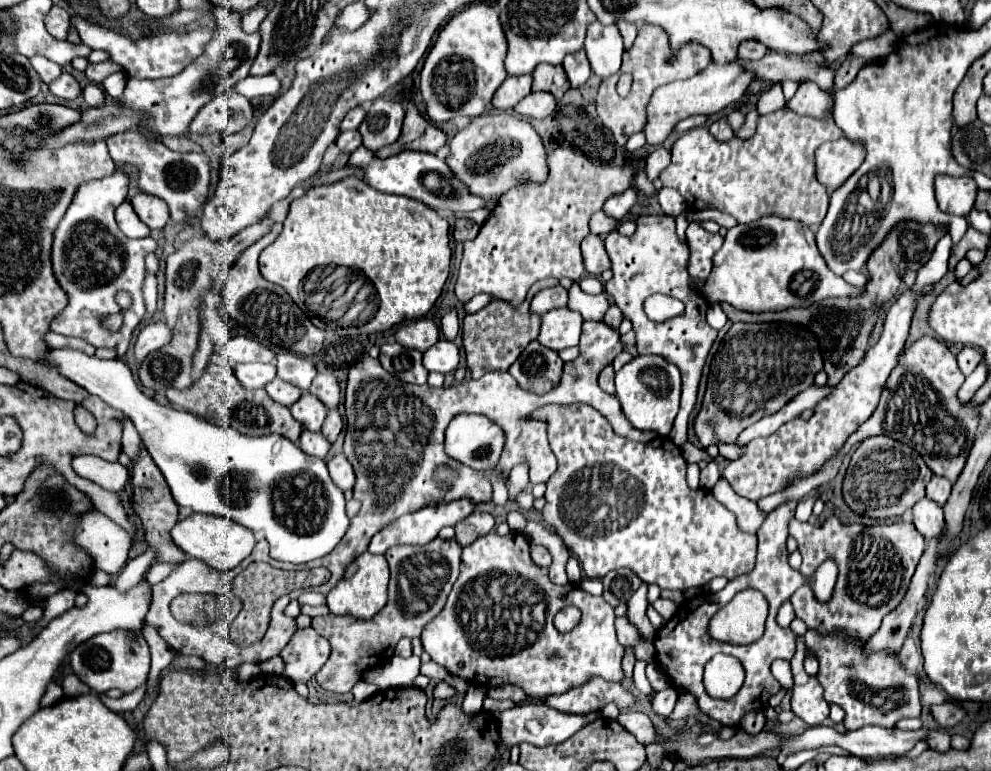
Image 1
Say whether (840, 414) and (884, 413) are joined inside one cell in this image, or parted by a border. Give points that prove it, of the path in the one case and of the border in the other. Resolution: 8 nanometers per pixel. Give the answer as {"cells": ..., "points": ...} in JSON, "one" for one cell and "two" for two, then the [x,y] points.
{"cells":"two","points":[[836,454],[845,445],[847,438],[863,422],[866,422],[871,417],[875,408],[877,408],[881,392],[890,374]]}

